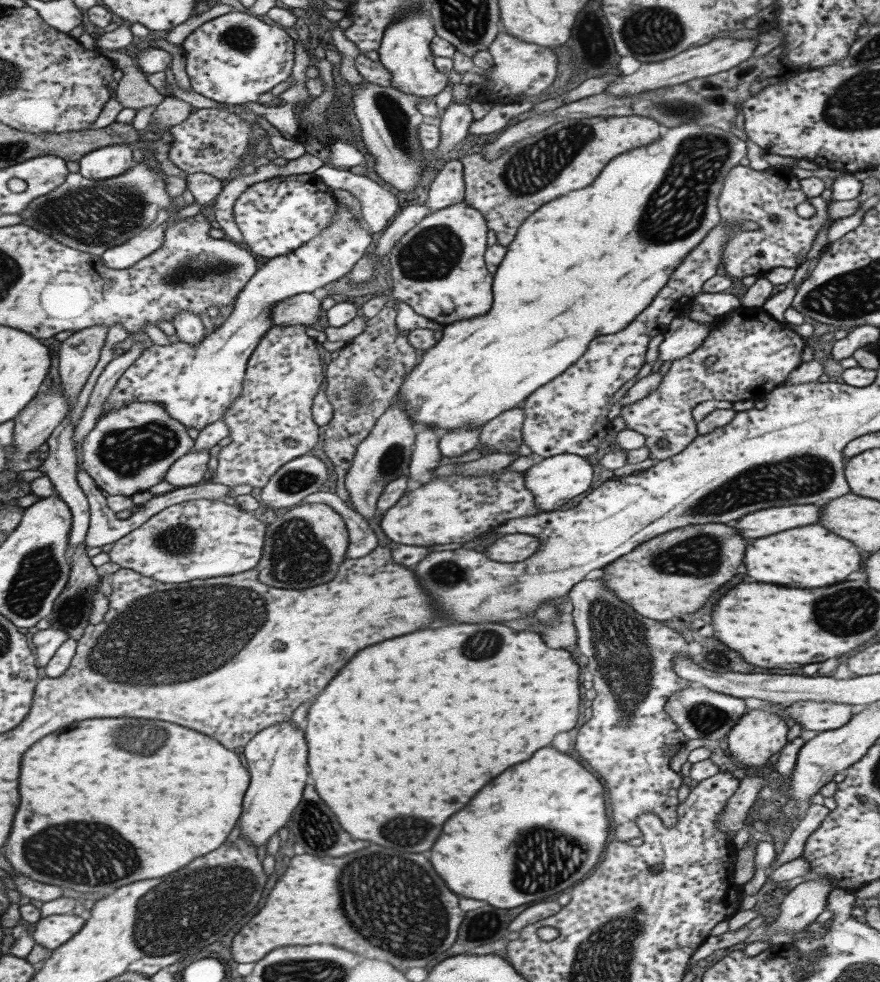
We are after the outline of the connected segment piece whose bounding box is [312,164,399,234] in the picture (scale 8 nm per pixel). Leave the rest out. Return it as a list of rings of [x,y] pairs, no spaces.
[[[327,164],[321,165],[312,172],[323,185],[329,189],[349,191],[360,204],[362,222],[365,222],[368,232],[381,232],[397,214],[397,198],[377,185],[377,182],[363,176],[360,170],[333,168]]]

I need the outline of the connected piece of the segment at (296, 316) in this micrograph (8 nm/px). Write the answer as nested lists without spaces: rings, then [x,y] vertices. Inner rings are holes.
[[[305,292],[280,300],[270,308],[271,324],[275,326],[311,327],[319,320],[320,314],[319,300]]]

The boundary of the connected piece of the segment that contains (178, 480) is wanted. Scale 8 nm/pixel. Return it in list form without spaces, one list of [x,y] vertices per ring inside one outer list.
[[[190,450],[168,466],[164,480],[175,488],[194,485],[199,482],[206,470],[209,453],[207,451]]]

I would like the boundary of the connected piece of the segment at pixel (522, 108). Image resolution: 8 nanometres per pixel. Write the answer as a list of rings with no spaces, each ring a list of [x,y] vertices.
[[[529,100],[517,101],[516,103],[497,104],[481,120],[474,121],[469,125],[467,131],[477,137],[479,134],[497,133],[497,130],[508,127],[509,120],[515,115],[529,111],[534,104]]]

